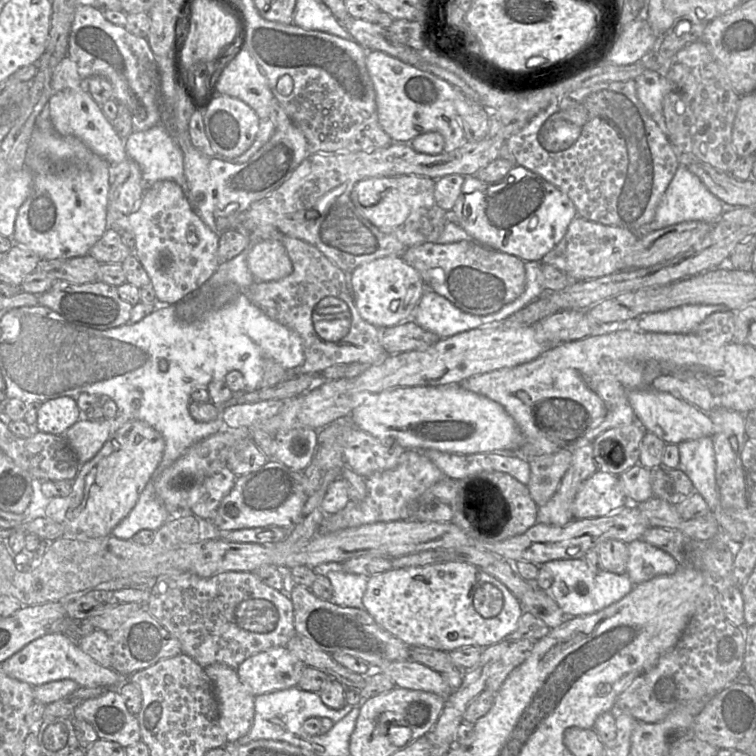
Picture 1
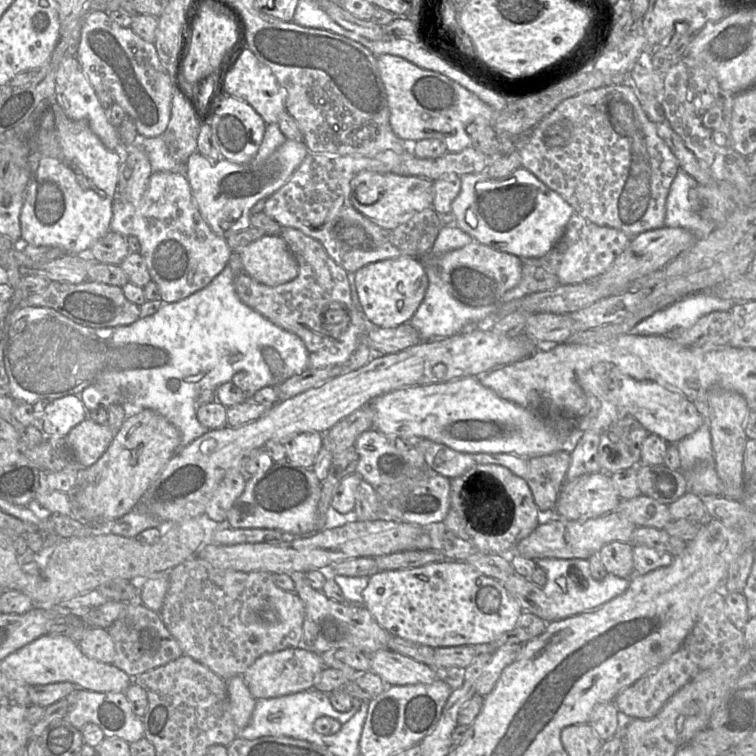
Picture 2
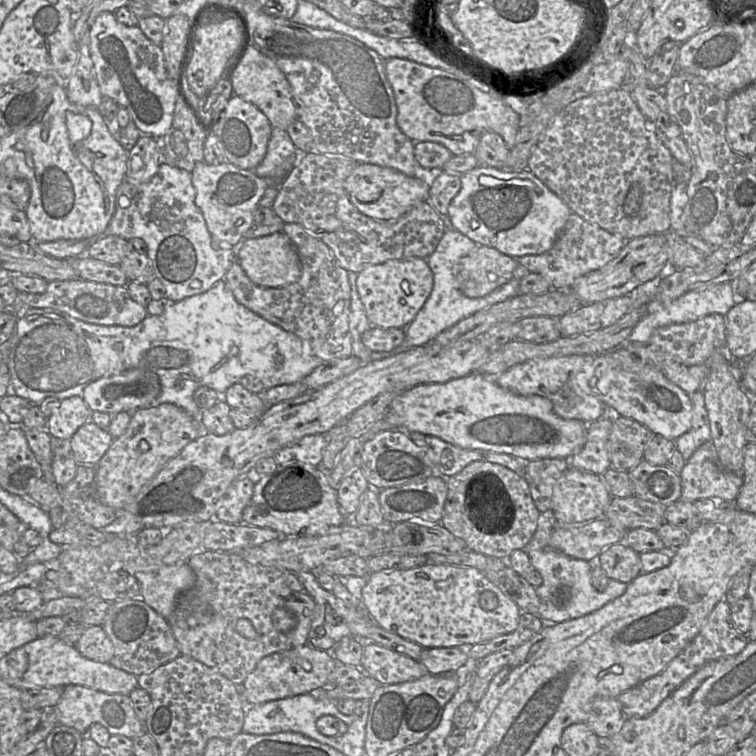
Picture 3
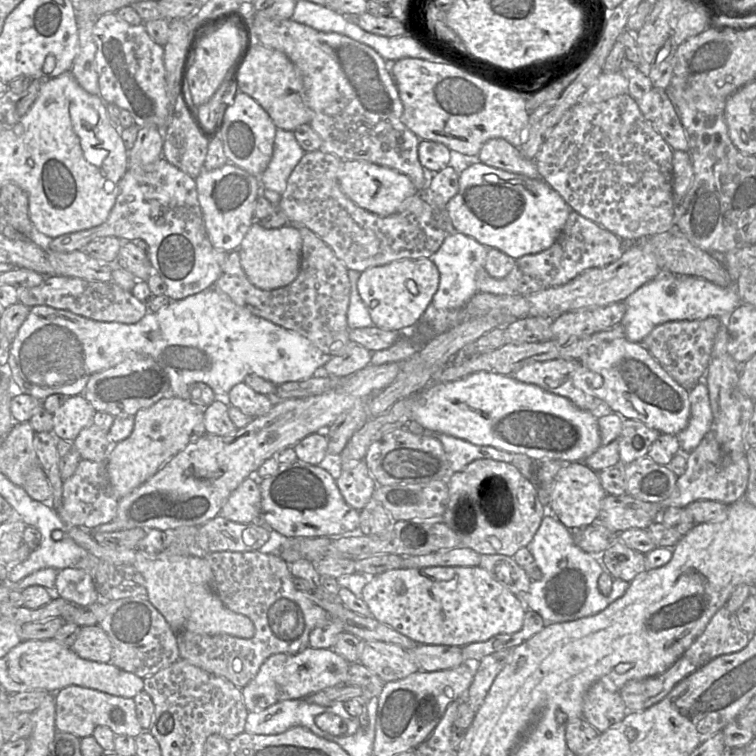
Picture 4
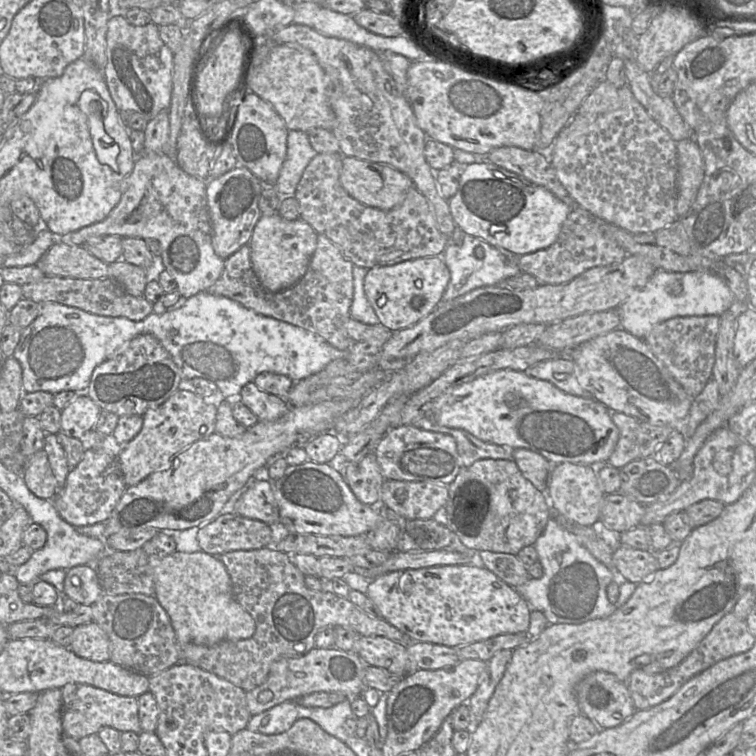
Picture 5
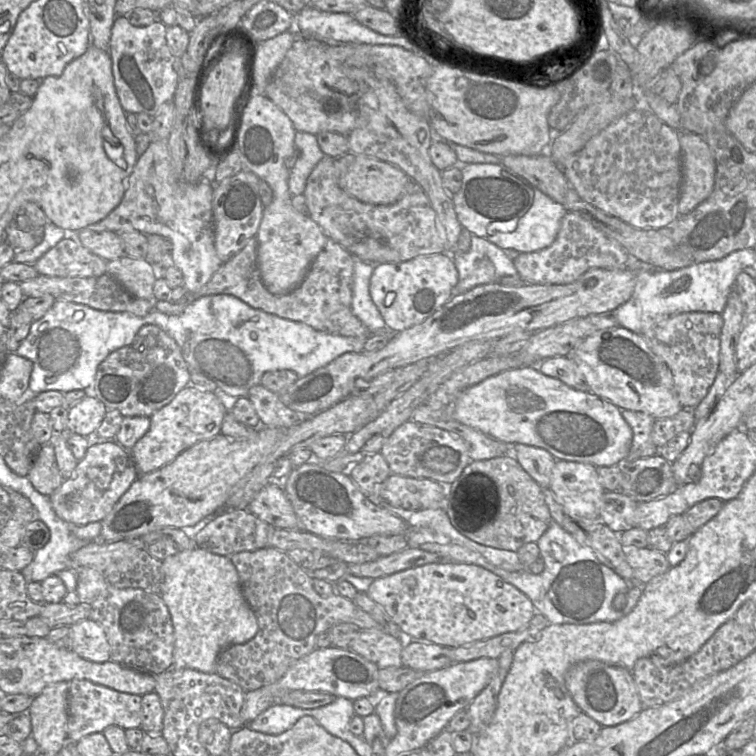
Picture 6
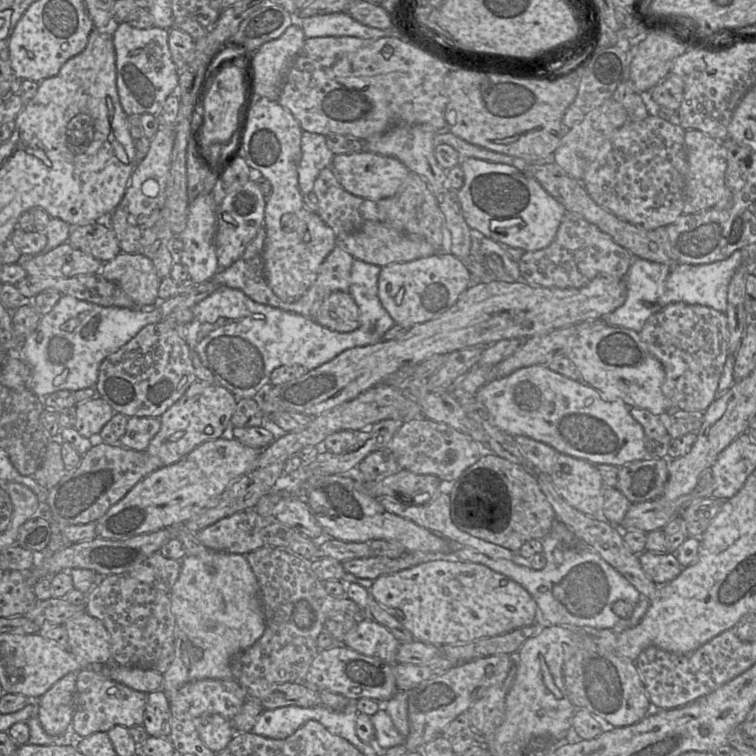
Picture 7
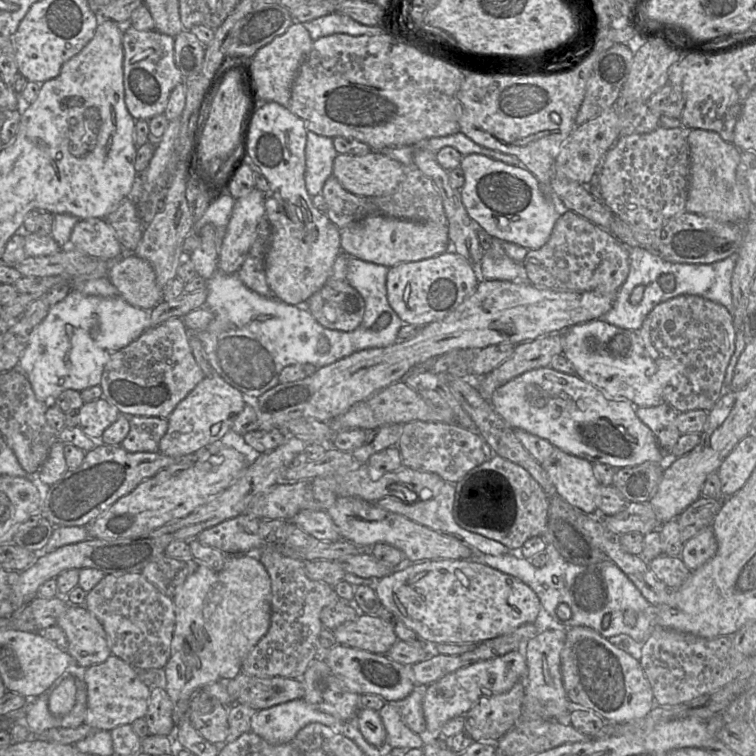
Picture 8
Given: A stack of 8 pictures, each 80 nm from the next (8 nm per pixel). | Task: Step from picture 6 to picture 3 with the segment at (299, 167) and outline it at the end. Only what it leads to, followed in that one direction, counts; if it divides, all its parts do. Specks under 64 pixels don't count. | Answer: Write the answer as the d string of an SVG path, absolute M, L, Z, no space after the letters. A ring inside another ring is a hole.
M273 127L266 154L254 172L259 177L281 183L292 167L297 164L299 157L300 153L287 131Z

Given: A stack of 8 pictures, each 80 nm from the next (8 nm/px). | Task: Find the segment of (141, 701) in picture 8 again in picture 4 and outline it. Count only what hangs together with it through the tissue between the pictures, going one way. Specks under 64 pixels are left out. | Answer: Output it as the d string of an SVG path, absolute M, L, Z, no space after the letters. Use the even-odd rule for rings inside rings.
M77 685L67 686L55 694L56 718L58 731L71 733L78 738L91 736L95 727L109 727L116 735L128 735L136 738L144 731L136 716L133 698L111 695L96 689Z

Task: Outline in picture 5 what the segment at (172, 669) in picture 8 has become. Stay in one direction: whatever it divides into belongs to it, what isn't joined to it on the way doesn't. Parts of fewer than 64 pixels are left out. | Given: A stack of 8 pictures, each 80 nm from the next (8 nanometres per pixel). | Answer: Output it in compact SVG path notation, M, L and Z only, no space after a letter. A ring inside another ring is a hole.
M203 551L186 553L186 552L174 552L165 557L154 557L149 556L149 564L154 570L154 583L155 583L155 593L154 597L158 600L160 605L167 612L171 625L174 629L176 641L180 649L180 660L181 660L181 647L186 644L196 644L196 645L205 645L211 646L223 640L243 640L248 639L253 636L255 633L255 621L252 616L242 608L242 606L235 600L232 593L232 585L230 576L227 572L225 565L219 560L217 556L207 554Z

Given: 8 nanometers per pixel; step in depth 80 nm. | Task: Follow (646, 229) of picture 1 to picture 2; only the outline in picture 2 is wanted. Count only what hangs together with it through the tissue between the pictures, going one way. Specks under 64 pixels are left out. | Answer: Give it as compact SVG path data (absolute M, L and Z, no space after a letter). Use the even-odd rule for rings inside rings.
M679 169L667 197L664 227L684 228L697 238L706 238L717 228L713 222L699 216L691 207L689 192L698 185L692 176Z

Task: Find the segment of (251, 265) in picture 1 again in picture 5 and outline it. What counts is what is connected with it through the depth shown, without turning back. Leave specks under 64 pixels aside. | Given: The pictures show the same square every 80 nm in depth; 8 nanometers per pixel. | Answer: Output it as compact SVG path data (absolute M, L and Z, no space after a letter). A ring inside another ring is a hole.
M278 213L262 214L248 243L253 270L262 286L276 293L296 285L305 275L317 246L317 232L305 221L282 218Z

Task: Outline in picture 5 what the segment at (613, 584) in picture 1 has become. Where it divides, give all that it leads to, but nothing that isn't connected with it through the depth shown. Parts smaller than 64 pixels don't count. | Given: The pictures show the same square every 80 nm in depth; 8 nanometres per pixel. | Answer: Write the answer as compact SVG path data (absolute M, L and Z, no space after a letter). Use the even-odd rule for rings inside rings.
M552 515L543 533L536 540L534 547L538 561L543 566L543 576L530 578L525 584L513 587L533 610L541 611L548 624L581 624L583 622L605 618L624 605L634 593L637 584L623 581L619 597L615 604L608 600L607 586L615 579L614 568L608 568L598 561L588 549L582 546L575 535L565 529Z

